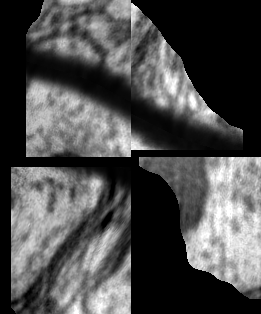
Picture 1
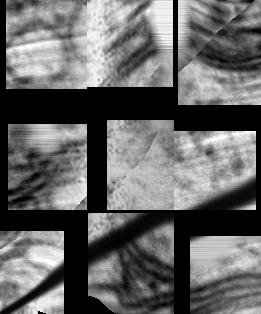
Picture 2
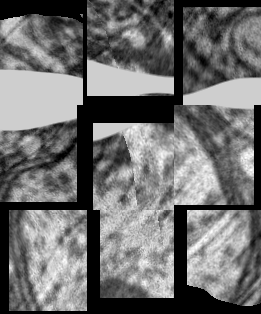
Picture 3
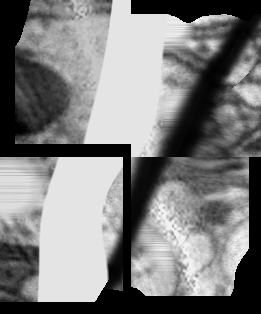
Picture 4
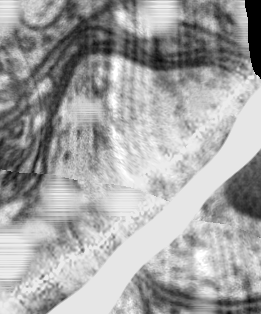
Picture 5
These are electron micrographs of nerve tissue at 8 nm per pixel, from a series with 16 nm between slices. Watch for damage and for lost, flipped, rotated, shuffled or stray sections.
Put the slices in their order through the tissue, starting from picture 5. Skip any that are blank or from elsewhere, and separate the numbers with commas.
5, 3, 4, 2, 1

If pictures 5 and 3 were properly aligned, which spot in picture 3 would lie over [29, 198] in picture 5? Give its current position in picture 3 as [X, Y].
[55, 129]

